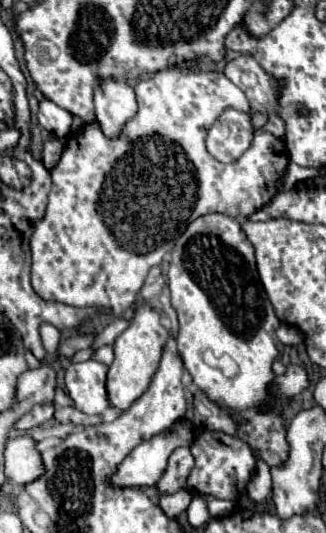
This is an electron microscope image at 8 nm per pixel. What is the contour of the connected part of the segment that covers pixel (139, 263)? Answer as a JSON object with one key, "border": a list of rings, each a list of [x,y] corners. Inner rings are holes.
{"border":[[[183,60],[171,68],[159,70],[135,86],[139,112],[121,132],[117,140],[93,140],[93,126],[85,126],[83,134],[69,136],[67,148],[59,164],[51,170],[53,188],[49,192],[47,212],[35,224],[31,236],[31,284],[43,300],[63,302],[69,306],[103,306],[117,316],[135,302],[147,272],[157,266],[167,252],[173,250],[183,226],[191,220],[219,212],[231,218],[249,218],[281,190],[289,164],[285,142],[265,132],[265,114],[251,112],[249,100],[223,72],[199,72],[197,64]],[[223,108],[235,108],[251,114],[253,142],[235,164],[221,164],[211,158],[205,148],[205,136]]]}

